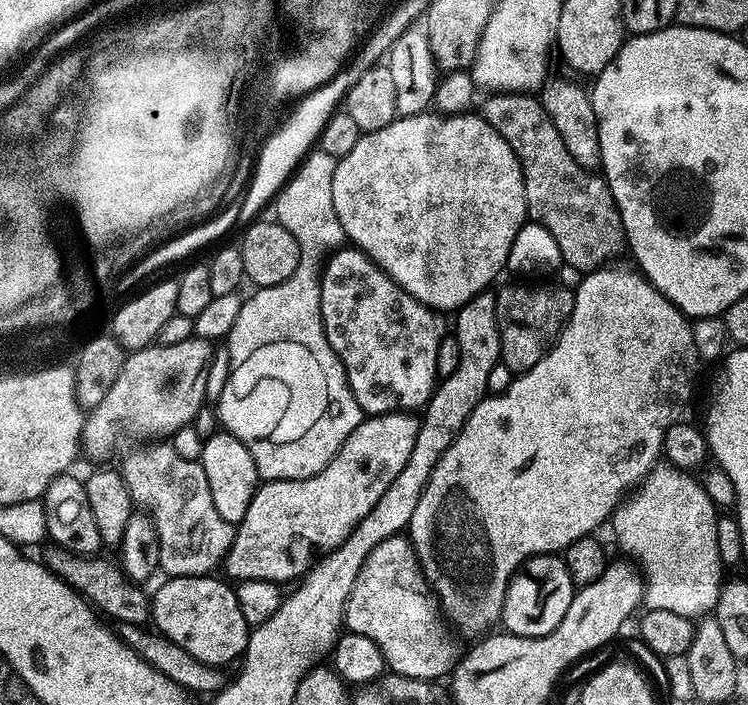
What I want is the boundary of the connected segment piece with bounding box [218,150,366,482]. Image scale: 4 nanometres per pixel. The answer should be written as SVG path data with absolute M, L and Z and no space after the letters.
M312 150L300 161L299 167L288 177L284 187L276 193L274 219L286 230L296 233L300 247L298 270L294 270L286 282L278 282L278 286L256 288L253 296L243 301L237 321L226 337L231 368L222 386L218 420L223 431L238 438L238 442L242 442L250 454L256 452L256 456L260 456L260 467L256 469L256 474L264 482L305 480L318 474L330 462L330 458L338 454L342 442L346 442L349 434L366 419L366 413L358 406L350 390L344 364L326 338L320 309L320 278L326 260L325 253L333 247L331 244L340 232L332 198L332 175L335 169L335 158L325 152Z

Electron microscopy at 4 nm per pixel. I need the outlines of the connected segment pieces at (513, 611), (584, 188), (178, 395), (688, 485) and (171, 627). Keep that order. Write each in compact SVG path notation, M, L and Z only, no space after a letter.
M556 554L528 557L512 575L504 595L502 624L513 636L545 636L562 622L574 595L574 585L563 559Z
M504 92L487 97L482 115L510 142L520 163L526 186L528 220L540 224L558 242L561 261L569 268L595 270L605 267L626 248L618 206L603 175L593 174L570 158L550 114L532 94Z
M199 338L174 342L174 346L153 342L146 348L135 349L125 359L118 378L114 378L114 386L106 390L106 398L102 398L102 402L98 402L98 406L87 413L82 433L83 455L85 452L92 460L104 460L119 446L120 440L160 442L172 438L168 436L174 435L179 428L187 429L201 408L205 407L206 374L212 365L213 355L213 345Z
M661 463L655 465L648 475L644 477L643 480L635 487L635 490L627 495L616 507L615 512L610 518L610 525L612 524L612 530L616 538L616 542L619 548L632 559L639 568L641 573L642 581L644 584L644 598L643 605L647 609L656 610L669 610L673 611L674 614L682 614L691 620L696 620L706 615L709 615L716 607L719 590L724 581L724 565L720 560L720 555L718 554L718 530L717 530L717 518L719 516L717 505L715 505L709 495L706 494L703 485L699 479L694 480L692 474L685 469L678 468L669 463Z
M215 575L173 576L150 596L150 620L160 632L194 658L204 663L228 666L231 660L239 661L248 645L250 625L242 618L235 587L215 580Z

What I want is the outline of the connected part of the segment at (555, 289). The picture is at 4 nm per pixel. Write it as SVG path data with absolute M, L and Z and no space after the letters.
M516 282L495 293L496 324L500 327L500 358L519 374L529 372L556 342L560 329L568 323L576 301L573 289L559 282Z

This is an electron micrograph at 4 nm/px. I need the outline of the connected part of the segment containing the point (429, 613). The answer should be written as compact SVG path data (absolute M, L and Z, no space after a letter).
M407 535L386 538L386 542L378 542L370 550L362 570L358 570L354 590L350 590L344 622L347 631L366 634L382 650L385 665L406 678L436 682L439 676L447 677L460 662L462 647L448 629L449 621L442 615Z

